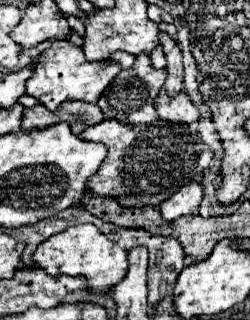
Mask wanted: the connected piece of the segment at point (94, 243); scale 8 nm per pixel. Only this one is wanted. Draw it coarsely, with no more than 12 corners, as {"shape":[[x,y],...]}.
{"shape":[[84,223],[44,241],[34,263],[108,293],[128,253]]}

